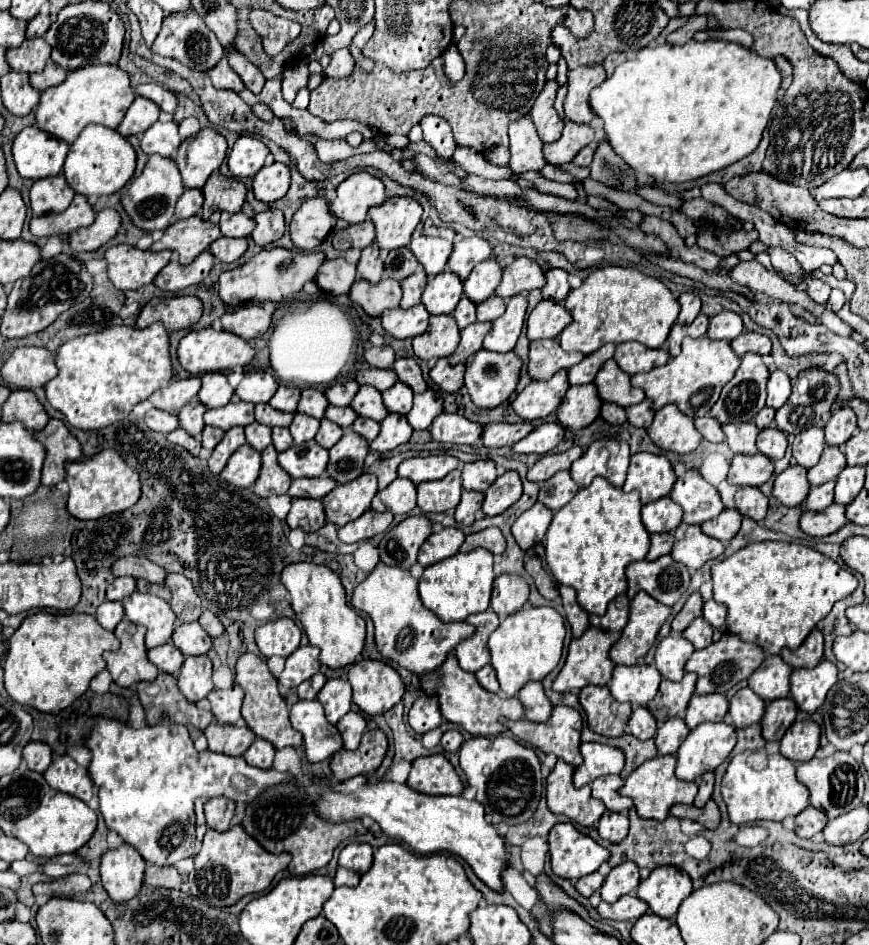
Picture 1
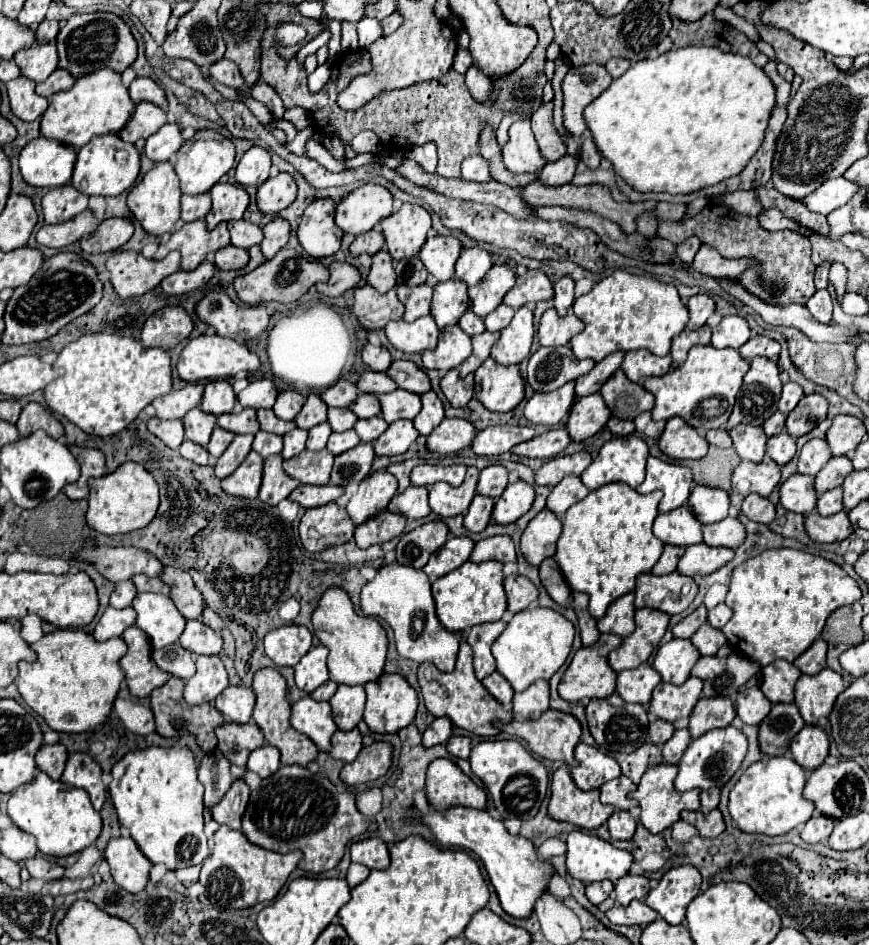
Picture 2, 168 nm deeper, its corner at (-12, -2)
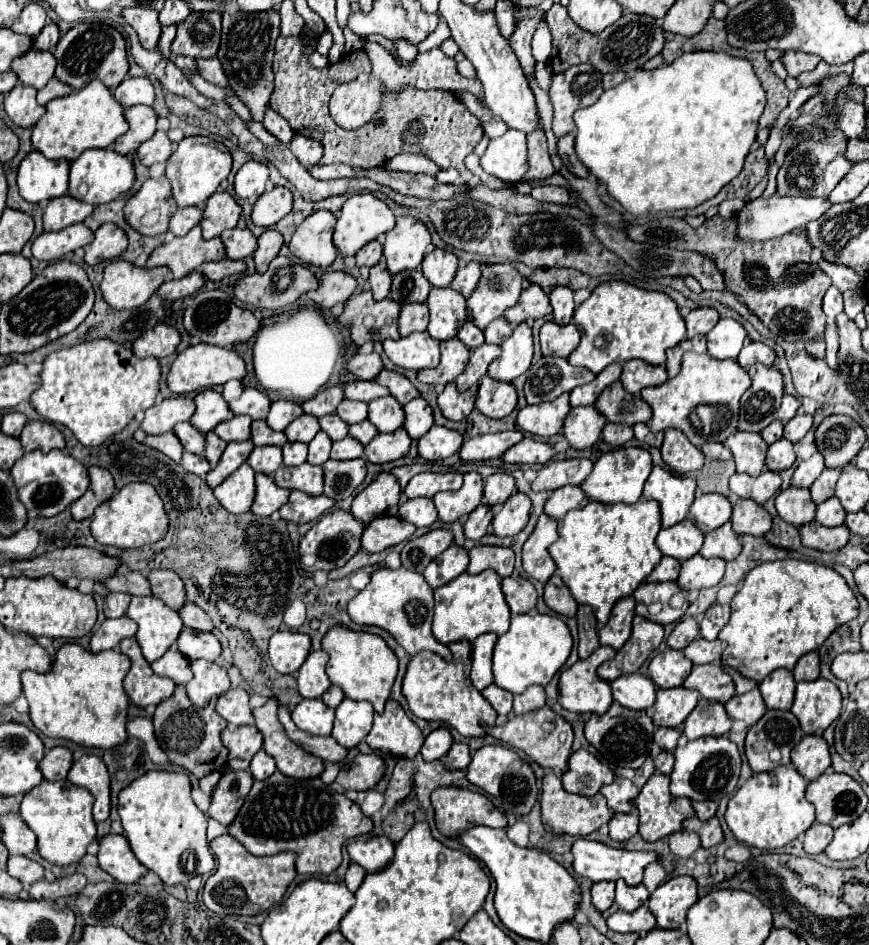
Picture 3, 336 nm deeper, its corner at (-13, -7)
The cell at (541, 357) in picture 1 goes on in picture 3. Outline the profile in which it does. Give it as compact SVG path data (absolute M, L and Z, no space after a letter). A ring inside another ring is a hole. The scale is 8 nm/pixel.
M542 357L528 369L528 379L524 385L526 401L530 405L554 401L562 393L590 383L594 377L596 375L592 371L572 367L564 357Z

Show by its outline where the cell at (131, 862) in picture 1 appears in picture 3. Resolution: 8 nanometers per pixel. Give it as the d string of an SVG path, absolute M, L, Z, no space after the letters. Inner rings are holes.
M106 835L100 839L98 863L106 873L124 885L134 885L148 873L148 869L136 861L124 835Z

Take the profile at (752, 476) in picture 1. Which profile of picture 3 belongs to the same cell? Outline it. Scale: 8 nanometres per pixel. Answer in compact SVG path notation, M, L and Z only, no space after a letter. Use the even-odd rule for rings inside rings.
M764 471L758 477L744 475L744 473L734 473L730 477L730 489L742 499L752 499L760 505L764 505L778 489L780 489L780 475L774 471Z

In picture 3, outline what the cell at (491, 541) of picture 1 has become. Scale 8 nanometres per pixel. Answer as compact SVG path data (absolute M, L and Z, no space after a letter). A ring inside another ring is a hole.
M488 545L472 547L468 573L480 573L484 569L494 569L500 577L512 575L514 551L510 547L488 547Z

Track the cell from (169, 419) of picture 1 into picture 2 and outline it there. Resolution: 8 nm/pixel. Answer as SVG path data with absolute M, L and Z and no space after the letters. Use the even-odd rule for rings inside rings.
M149 418L147 428L161 438L169 448L179 448L181 442L185 440L185 430L181 420L159 420L159 418Z

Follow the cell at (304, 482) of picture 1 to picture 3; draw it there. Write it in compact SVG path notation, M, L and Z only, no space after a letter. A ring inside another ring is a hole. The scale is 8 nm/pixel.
M292 491L288 503L282 505L282 509L280 509L280 517L286 521L292 521L292 523L308 523L308 521L314 521L320 515L324 515L328 509L332 509L334 503L336 501L332 501L326 495L312 497L302 491Z

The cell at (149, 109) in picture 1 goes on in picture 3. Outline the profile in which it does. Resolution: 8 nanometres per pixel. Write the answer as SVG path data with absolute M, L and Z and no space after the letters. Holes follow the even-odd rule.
M136 105L128 109L124 115L130 129L122 137L118 137L118 141L114 143L114 151L122 155L132 155L144 141L148 141L156 133L158 115L154 113L152 107L146 105Z

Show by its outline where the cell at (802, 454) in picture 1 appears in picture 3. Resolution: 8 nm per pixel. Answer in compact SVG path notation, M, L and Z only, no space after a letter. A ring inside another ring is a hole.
M816 451L810 459L798 463L798 467L794 471L794 477L792 477L792 485L810 487L822 471L824 471L824 457L822 457L820 451Z

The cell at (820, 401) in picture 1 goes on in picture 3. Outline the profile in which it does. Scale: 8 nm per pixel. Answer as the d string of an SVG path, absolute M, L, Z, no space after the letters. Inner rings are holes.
M798 413L792 421L788 421L788 423L784 425L784 437L786 437L788 441L792 441L792 443L800 441L800 439L812 429L812 421L814 421L812 415Z

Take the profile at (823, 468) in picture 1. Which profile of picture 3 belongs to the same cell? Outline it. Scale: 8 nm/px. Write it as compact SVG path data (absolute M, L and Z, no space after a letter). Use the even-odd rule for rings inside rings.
M824 469L820 473L818 481L810 487L814 503L822 503L822 501L826 501L834 495L834 487L836 487L836 481L838 481L840 473L842 473L842 469Z

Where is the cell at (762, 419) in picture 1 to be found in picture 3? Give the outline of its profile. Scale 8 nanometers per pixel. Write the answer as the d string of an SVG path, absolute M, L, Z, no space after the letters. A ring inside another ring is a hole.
M776 419L776 421L772 421L760 435L762 435L764 441L770 445L770 443L774 443L774 441L778 441L778 439L782 437L782 427L784 427L784 425Z

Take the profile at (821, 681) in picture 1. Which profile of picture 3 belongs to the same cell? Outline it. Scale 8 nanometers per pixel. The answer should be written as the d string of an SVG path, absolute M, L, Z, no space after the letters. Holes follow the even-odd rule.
M822 677L816 681L800 681L796 685L796 697L790 711L798 717L804 733L822 733L840 717L840 689Z

